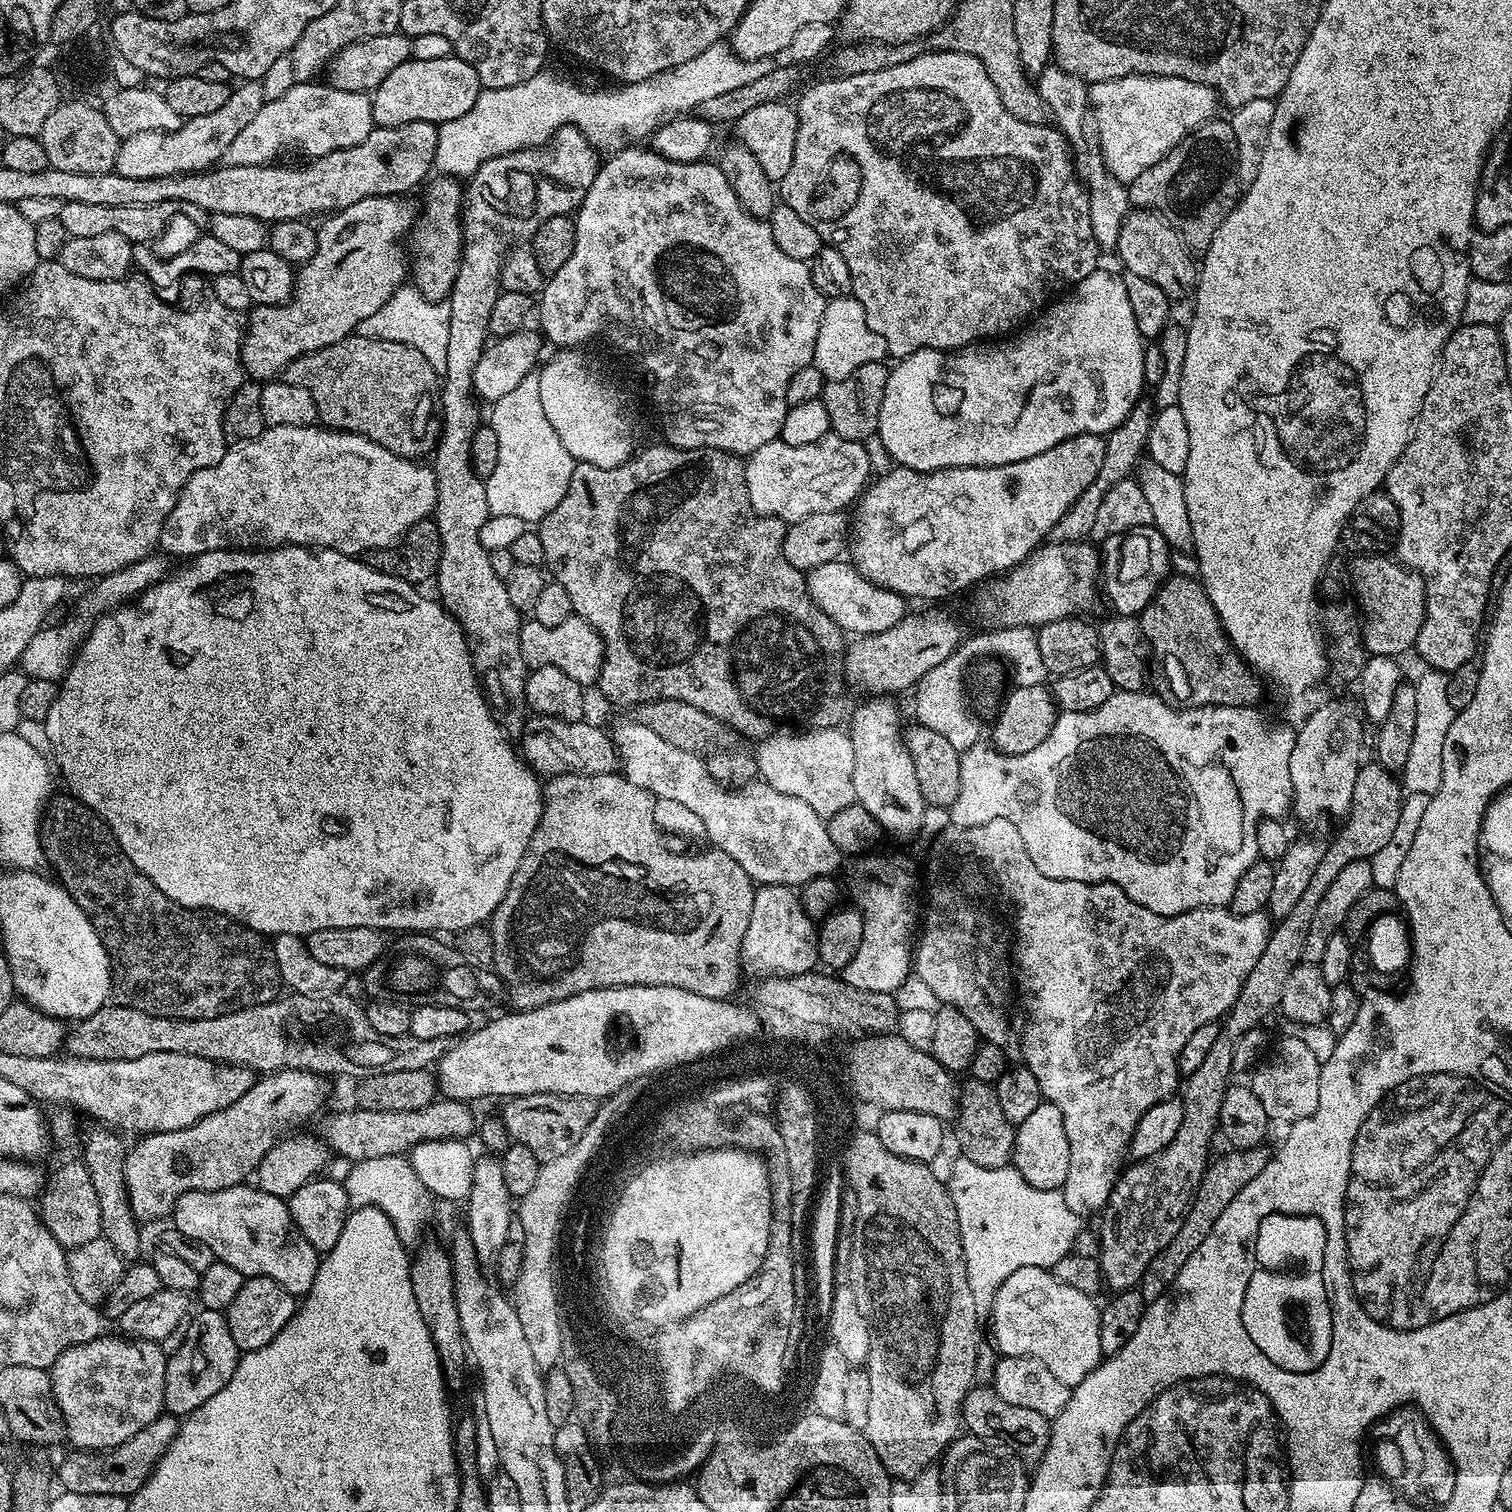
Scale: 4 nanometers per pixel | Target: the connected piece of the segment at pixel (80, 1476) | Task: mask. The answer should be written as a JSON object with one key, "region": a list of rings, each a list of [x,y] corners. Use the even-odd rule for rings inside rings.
{"region":[[[162,1414],[150,1426],[138,1430],[134,1438],[122,1442],[116,1448],[103,1452],[89,1452],[87,1450],[69,1451],[69,1456],[54,1468],[54,1476],[59,1487],[74,1494],[114,1494],[131,1498],[150,1478],[156,1469],[157,1462],[166,1454],[170,1442],[178,1434],[181,1421],[177,1417]]]}

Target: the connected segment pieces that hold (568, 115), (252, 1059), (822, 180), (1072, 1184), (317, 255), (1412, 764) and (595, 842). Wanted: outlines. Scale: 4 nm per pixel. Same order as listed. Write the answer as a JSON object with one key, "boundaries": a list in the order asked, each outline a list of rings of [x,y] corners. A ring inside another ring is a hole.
{"boundaries":[[[[720,41],[708,47],[702,54],[695,55],[680,66],[656,72],[642,82],[625,84],[618,90],[584,90],[564,82],[547,72],[541,72],[528,78],[525,83],[516,86],[483,89],[474,102],[474,106],[460,118],[451,119],[437,127],[438,144],[435,147],[433,167],[441,174],[453,178],[468,178],[480,165],[498,156],[523,149],[539,148],[551,140],[552,135],[560,128],[574,127],[590,142],[595,151],[602,156],[618,153],[629,144],[649,139],[662,126],[674,118],[687,115],[699,109],[702,102],[717,95],[726,94],[736,87],[746,86],[755,79],[770,74],[777,63],[773,57],[752,60],[741,60],[734,52],[728,50],[727,43]]],[[[347,991],[331,992],[325,996],[302,996],[284,994],[275,1000],[234,1010],[218,1018],[198,1018],[197,1020],[171,1020],[161,1016],[151,1016],[142,1010],[127,1008],[112,1002],[99,1008],[84,1020],[73,1023],[66,1036],[67,1055],[87,1060],[133,1060],[142,1054],[159,1052],[185,1052],[191,1056],[205,1056],[225,1064],[241,1064],[251,1068],[256,1074],[271,1074],[282,1068],[303,1068],[309,1072],[319,1072],[326,1078],[332,1076],[356,1076],[363,1078],[378,1074],[394,1074],[394,1070],[431,1069],[440,1063],[448,1053],[449,1041],[442,1038],[414,1038],[406,1036],[383,1036],[370,1026],[370,1018],[365,1005],[351,1000]]],[[[924,50],[919,56],[877,72],[827,79],[810,85],[808,89],[805,87],[799,93],[800,101],[794,104],[798,122],[794,162],[790,162],[786,178],[778,182],[778,196],[786,206],[790,206],[790,210],[794,210],[794,214],[798,214],[798,218],[803,218],[818,230],[827,247],[836,248],[838,254],[842,254],[850,268],[851,295],[862,306],[870,330],[884,339],[889,357],[903,358],[923,348],[955,350],[1003,337],[1019,329],[1061,290],[1075,286],[1082,282],[1082,278],[1097,271],[1099,264],[1096,263],[1102,256],[1102,249],[1094,238],[1088,196],[1076,177],[1072,154],[1064,136],[1054,126],[1031,124],[1014,118],[1014,114],[1002,106],[1002,98],[998,98],[998,90],[994,82],[990,82],[990,74],[986,74],[978,58],[961,52]]],[[[994,818],[990,822],[982,822],[982,826],[969,828],[945,827],[931,841],[928,854],[928,909],[923,909],[922,931],[914,948],[914,974],[930,986],[941,1004],[952,1004],[962,1010],[987,1043],[998,1046],[1006,1054],[1012,1054],[1016,1044],[1020,1047],[1019,1063],[1025,1064],[1030,1074],[1038,1078],[1041,1097],[1062,1110],[1062,1123],[1066,1126],[1066,1138],[1070,1142],[1070,1171],[1066,1173],[1062,1189],[1066,1206],[1082,1218],[1087,1217],[1087,1212],[1099,1213],[1108,1203],[1116,1179],[1121,1174],[1130,1152],[1132,1135],[1142,1114],[1146,1114],[1150,1106],[1158,1106],[1158,1102],[1177,1095],[1182,1080],[1178,1070],[1182,1046],[1186,1046],[1190,1034],[1194,1034],[1198,1026],[1215,1024],[1231,1012],[1242,990],[1242,982],[1246,982],[1250,970],[1254,970],[1262,950],[1266,950],[1274,921],[1267,911],[1239,916],[1227,907],[1195,908],[1177,916],[1163,916],[1154,914],[1154,910],[1146,910],[1146,906],[1138,906],[1138,902],[1131,900],[1117,884],[1087,884],[1046,878],[1046,874],[1030,862],[1022,834],[1018,834],[1014,822],[1006,822],[1006,818]]],[[[367,196],[350,206],[340,209],[339,212],[329,215],[325,219],[328,221],[316,228],[316,249],[305,264],[299,265],[298,271],[295,273],[294,295],[282,304],[261,304],[253,307],[247,313],[244,339],[240,342],[240,361],[244,363],[245,373],[253,381],[267,382],[277,379],[283,373],[284,368],[290,366],[290,362],[294,362],[300,356],[305,356],[306,353],[313,352],[314,350],[322,350],[326,346],[334,346],[334,342],[342,342],[346,337],[355,333],[358,322],[363,322],[366,318],[370,318],[370,314],[374,314],[374,310],[380,310],[387,300],[401,288],[405,283],[406,277],[409,275],[410,264],[406,259],[405,249],[404,252],[400,249],[400,236],[407,237],[409,235],[410,229],[414,224],[414,219],[418,214],[417,209],[415,207],[411,208],[404,200],[407,199],[394,196]]],[[[1425,669],[1424,674],[1415,681],[1416,694],[1416,727],[1410,756],[1401,773],[1403,789],[1407,793],[1426,794],[1436,793],[1442,780],[1442,749],[1447,731],[1455,716],[1450,702],[1447,701],[1446,686],[1448,675],[1436,669]]],[[[571,772],[565,776],[551,777],[543,785],[543,789],[544,813],[538,822],[536,833],[530,838],[526,854],[490,921],[494,942],[491,963],[496,975],[506,985],[506,1000],[512,1003],[509,1005],[521,1012],[530,1012],[533,1008],[565,1000],[586,990],[618,986],[678,986],[682,990],[702,994],[702,998],[729,999],[733,995],[731,992],[740,984],[740,976],[742,977],[740,947],[746,934],[746,922],[750,906],[754,906],[756,893],[752,879],[741,866],[738,866],[738,862],[713,846],[708,848],[709,852],[696,852],[693,856],[684,856],[683,851],[669,849],[654,818],[657,798],[642,786],[636,786],[628,781],[623,774],[607,772],[587,776]]]]}

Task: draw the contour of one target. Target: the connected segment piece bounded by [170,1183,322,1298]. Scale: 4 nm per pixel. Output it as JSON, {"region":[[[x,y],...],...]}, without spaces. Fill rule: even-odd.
{"region":[[[247,1183],[236,1184],[233,1188],[223,1188],[222,1190],[214,1190],[213,1192],[187,1192],[178,1198],[176,1207],[171,1213],[171,1223],[179,1232],[186,1234],[186,1238],[194,1238],[198,1242],[206,1242],[206,1246],[210,1246],[214,1250],[217,1261],[226,1266],[234,1266],[234,1270],[238,1270],[245,1278],[249,1276],[265,1276],[274,1282],[278,1282],[278,1286],[282,1286],[287,1292],[297,1298],[303,1298],[308,1295],[310,1286],[314,1286],[314,1278],[320,1269],[321,1253],[317,1252],[314,1246],[310,1246],[310,1242],[306,1242],[306,1234],[302,1234],[302,1230],[296,1228],[296,1223],[292,1221],[292,1215],[288,1209],[287,1203],[281,1197],[270,1194],[269,1192],[260,1191],[259,1187],[251,1186],[248,1188]]]}

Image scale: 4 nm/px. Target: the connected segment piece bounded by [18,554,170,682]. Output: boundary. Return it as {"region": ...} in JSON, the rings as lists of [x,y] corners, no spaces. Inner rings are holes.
{"region":[[[153,554],[117,572],[111,572],[109,576],[99,577],[95,581],[96,592],[90,593],[77,606],[76,616],[54,625],[53,628],[45,626],[33,634],[18,661],[24,675],[37,680],[55,680],[57,682],[63,680],[64,675],[68,673],[68,668],[72,665],[72,660],[76,657],[84,641],[87,640],[88,633],[92,631],[97,617],[109,611],[113,606],[119,605],[129,598],[139,597],[141,592],[153,588],[159,580],[163,580],[165,576],[169,575],[170,567],[168,568],[167,562],[169,563],[163,555]]]}

